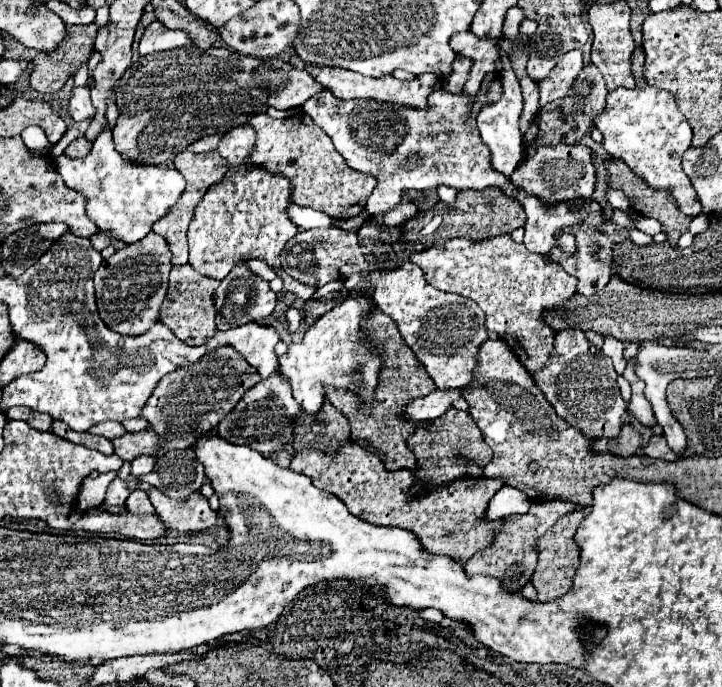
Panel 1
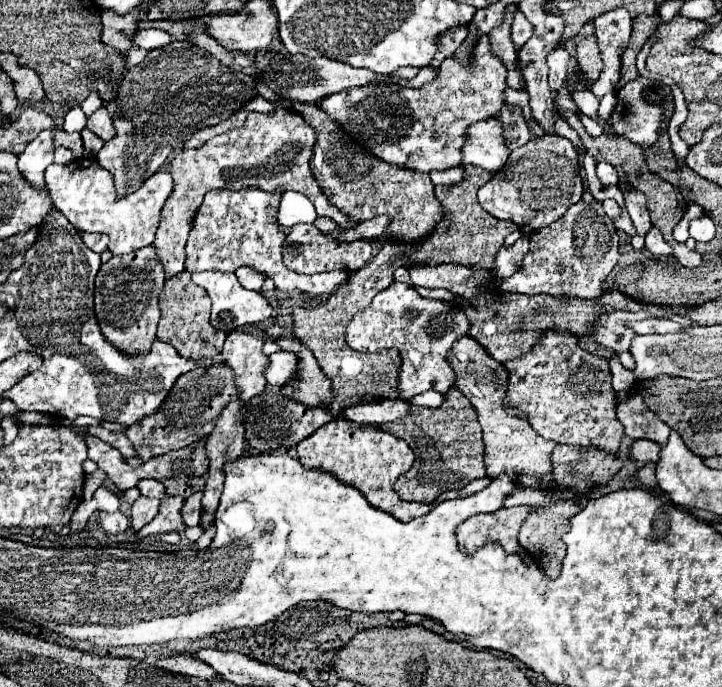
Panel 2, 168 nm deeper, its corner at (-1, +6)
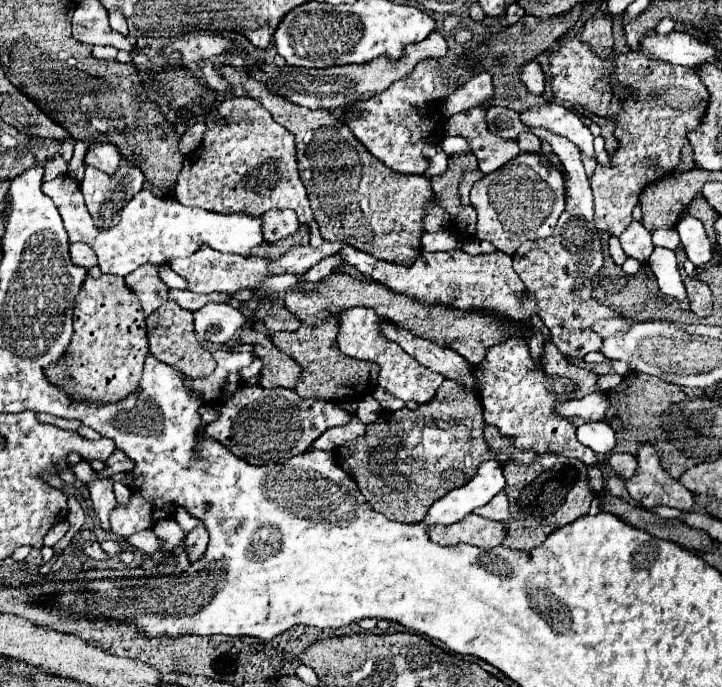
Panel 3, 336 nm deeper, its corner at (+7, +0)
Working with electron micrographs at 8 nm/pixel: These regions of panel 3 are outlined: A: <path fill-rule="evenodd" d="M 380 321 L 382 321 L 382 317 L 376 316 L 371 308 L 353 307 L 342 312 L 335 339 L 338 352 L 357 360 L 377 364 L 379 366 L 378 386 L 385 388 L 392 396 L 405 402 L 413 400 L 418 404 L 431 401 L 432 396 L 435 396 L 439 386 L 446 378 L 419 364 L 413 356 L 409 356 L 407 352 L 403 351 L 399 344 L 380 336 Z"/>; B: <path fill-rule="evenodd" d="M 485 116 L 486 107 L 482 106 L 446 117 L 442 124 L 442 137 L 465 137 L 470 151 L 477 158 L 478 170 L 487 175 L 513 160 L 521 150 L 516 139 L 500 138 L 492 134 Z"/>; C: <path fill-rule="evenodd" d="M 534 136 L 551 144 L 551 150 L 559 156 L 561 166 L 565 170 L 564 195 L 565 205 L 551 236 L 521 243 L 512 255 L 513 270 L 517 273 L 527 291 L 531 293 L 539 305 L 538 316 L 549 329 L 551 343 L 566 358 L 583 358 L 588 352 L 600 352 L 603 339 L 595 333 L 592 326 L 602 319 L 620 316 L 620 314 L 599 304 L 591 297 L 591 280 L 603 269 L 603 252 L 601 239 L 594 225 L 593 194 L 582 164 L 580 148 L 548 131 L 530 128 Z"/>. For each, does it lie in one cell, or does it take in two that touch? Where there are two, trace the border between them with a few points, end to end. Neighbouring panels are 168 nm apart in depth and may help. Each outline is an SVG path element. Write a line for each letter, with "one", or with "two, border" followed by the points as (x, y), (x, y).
A: one
B: one
C: one

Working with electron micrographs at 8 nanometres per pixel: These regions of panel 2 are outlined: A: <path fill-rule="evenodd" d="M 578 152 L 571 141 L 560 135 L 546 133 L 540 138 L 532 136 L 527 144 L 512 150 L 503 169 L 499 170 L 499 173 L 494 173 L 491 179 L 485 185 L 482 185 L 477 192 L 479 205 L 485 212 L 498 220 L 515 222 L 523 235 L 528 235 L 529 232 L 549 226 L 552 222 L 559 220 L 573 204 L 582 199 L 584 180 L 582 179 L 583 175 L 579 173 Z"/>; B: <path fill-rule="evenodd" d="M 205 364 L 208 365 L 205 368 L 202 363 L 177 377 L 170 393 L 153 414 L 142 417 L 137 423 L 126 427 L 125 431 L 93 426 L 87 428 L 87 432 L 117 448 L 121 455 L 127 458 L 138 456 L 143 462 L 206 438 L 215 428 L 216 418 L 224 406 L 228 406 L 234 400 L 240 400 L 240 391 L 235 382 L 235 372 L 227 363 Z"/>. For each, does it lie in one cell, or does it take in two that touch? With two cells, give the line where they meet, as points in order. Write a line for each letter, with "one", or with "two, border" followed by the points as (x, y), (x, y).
A: one
B: two, border (125, 431), (124, 433), (130, 438), (137, 455)

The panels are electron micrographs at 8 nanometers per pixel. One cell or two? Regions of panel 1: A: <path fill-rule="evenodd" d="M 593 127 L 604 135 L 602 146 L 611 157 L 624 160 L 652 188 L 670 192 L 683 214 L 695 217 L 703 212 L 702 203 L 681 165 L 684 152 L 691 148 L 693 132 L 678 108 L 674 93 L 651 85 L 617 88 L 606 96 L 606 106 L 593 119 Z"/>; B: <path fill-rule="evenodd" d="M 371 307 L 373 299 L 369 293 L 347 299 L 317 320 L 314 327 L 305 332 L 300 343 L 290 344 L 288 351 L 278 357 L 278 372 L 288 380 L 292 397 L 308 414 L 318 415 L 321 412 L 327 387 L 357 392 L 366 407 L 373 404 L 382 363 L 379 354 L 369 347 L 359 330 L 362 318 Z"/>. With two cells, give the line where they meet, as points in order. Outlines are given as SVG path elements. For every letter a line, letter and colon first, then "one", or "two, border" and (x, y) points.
A: one
B: one

